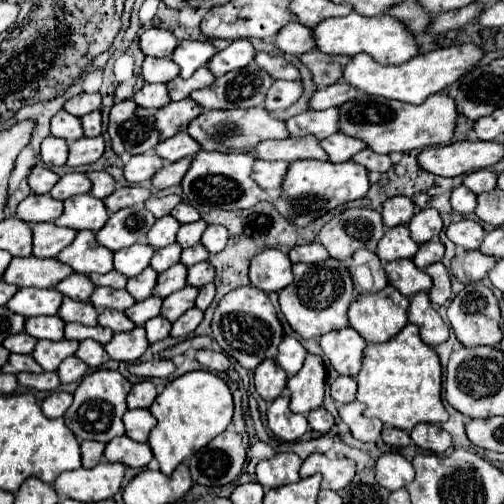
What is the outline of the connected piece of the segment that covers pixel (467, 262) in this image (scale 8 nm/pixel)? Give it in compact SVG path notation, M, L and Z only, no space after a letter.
M465 250L461 254L457 254L451 260L451 272L453 276L463 282L477 282L481 278L487 276L487 272L495 266L495 258L481 254L479 250Z

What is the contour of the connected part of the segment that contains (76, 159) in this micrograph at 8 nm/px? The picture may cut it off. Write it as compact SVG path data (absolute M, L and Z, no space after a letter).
M95 136L95 138L79 138L69 146L69 158L67 158L67 166L83 166L83 164L91 164L95 160L101 158L105 150L103 144L103 136Z

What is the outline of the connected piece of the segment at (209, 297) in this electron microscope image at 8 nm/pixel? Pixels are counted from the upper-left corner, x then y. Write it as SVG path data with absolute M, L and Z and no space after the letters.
M211 282L211 284L205 284L205 286L201 288L195 306L201 308L201 310L207 310L207 306L213 302L213 298L215 298L215 284Z

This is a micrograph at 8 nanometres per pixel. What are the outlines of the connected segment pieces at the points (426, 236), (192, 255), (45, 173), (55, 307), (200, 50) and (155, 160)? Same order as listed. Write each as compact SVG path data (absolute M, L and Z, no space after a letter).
M419 210L411 222L409 222L409 230L411 230L411 238L417 244L423 244L431 238L435 238L443 228L441 216L435 210Z
M195 244L187 250L183 250L183 254L181 254L181 262L185 266L193 266L193 264L197 264L201 260L207 260L207 258L209 258L209 252L203 248L203 244Z
M35 166L31 170L27 182L35 194L47 194L57 184L57 180L59 180L59 176L53 170L49 170L47 166Z
M19 288L17 294L7 302L7 306L25 316L53 316L59 312L63 294L55 288Z
M181 40L173 52L173 60L181 68L181 78L189 78L197 68L207 66L211 56L215 54L215 46L211 42L195 42L195 40Z
M155 152L131 156L131 160L125 164L125 178L133 184L139 184L143 180L151 180L161 166L163 166L163 160Z

